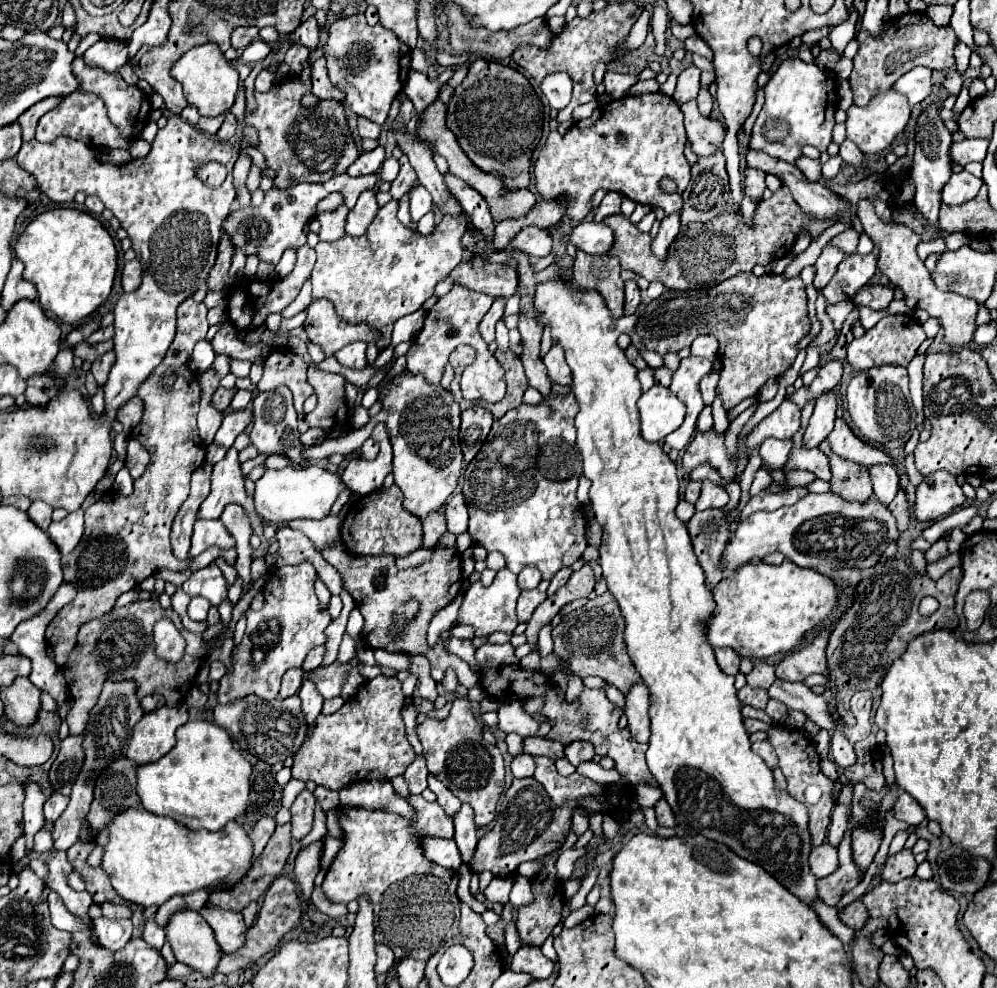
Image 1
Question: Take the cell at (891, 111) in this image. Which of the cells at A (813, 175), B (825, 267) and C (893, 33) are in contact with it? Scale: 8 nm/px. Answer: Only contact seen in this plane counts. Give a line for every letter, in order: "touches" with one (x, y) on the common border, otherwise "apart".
A: apart
B: apart
C: touches (872, 99)

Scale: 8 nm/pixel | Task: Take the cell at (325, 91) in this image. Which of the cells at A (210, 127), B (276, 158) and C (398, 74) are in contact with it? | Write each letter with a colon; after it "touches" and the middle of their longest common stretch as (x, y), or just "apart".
A: apart
B: touches (331, 99)
C: touches (330, 79)

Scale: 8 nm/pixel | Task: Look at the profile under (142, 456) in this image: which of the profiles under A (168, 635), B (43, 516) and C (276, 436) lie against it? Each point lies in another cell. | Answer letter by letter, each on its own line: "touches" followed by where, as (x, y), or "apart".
A: apart
B: apart
C: apart

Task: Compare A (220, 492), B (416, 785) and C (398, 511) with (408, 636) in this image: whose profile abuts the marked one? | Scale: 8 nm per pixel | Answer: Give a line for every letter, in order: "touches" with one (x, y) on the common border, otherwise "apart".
A: apart
B: apart
C: touches (365, 555)

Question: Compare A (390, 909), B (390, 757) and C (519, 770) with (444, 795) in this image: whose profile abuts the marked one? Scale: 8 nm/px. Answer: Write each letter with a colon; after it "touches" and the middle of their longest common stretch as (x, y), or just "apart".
A: touches (444, 809)
B: apart
C: apart

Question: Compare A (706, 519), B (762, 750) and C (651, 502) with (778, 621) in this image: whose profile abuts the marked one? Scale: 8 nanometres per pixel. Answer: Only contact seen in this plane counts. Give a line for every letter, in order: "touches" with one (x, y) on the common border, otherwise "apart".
A: touches (718, 583)
B: apart
C: touches (710, 621)

